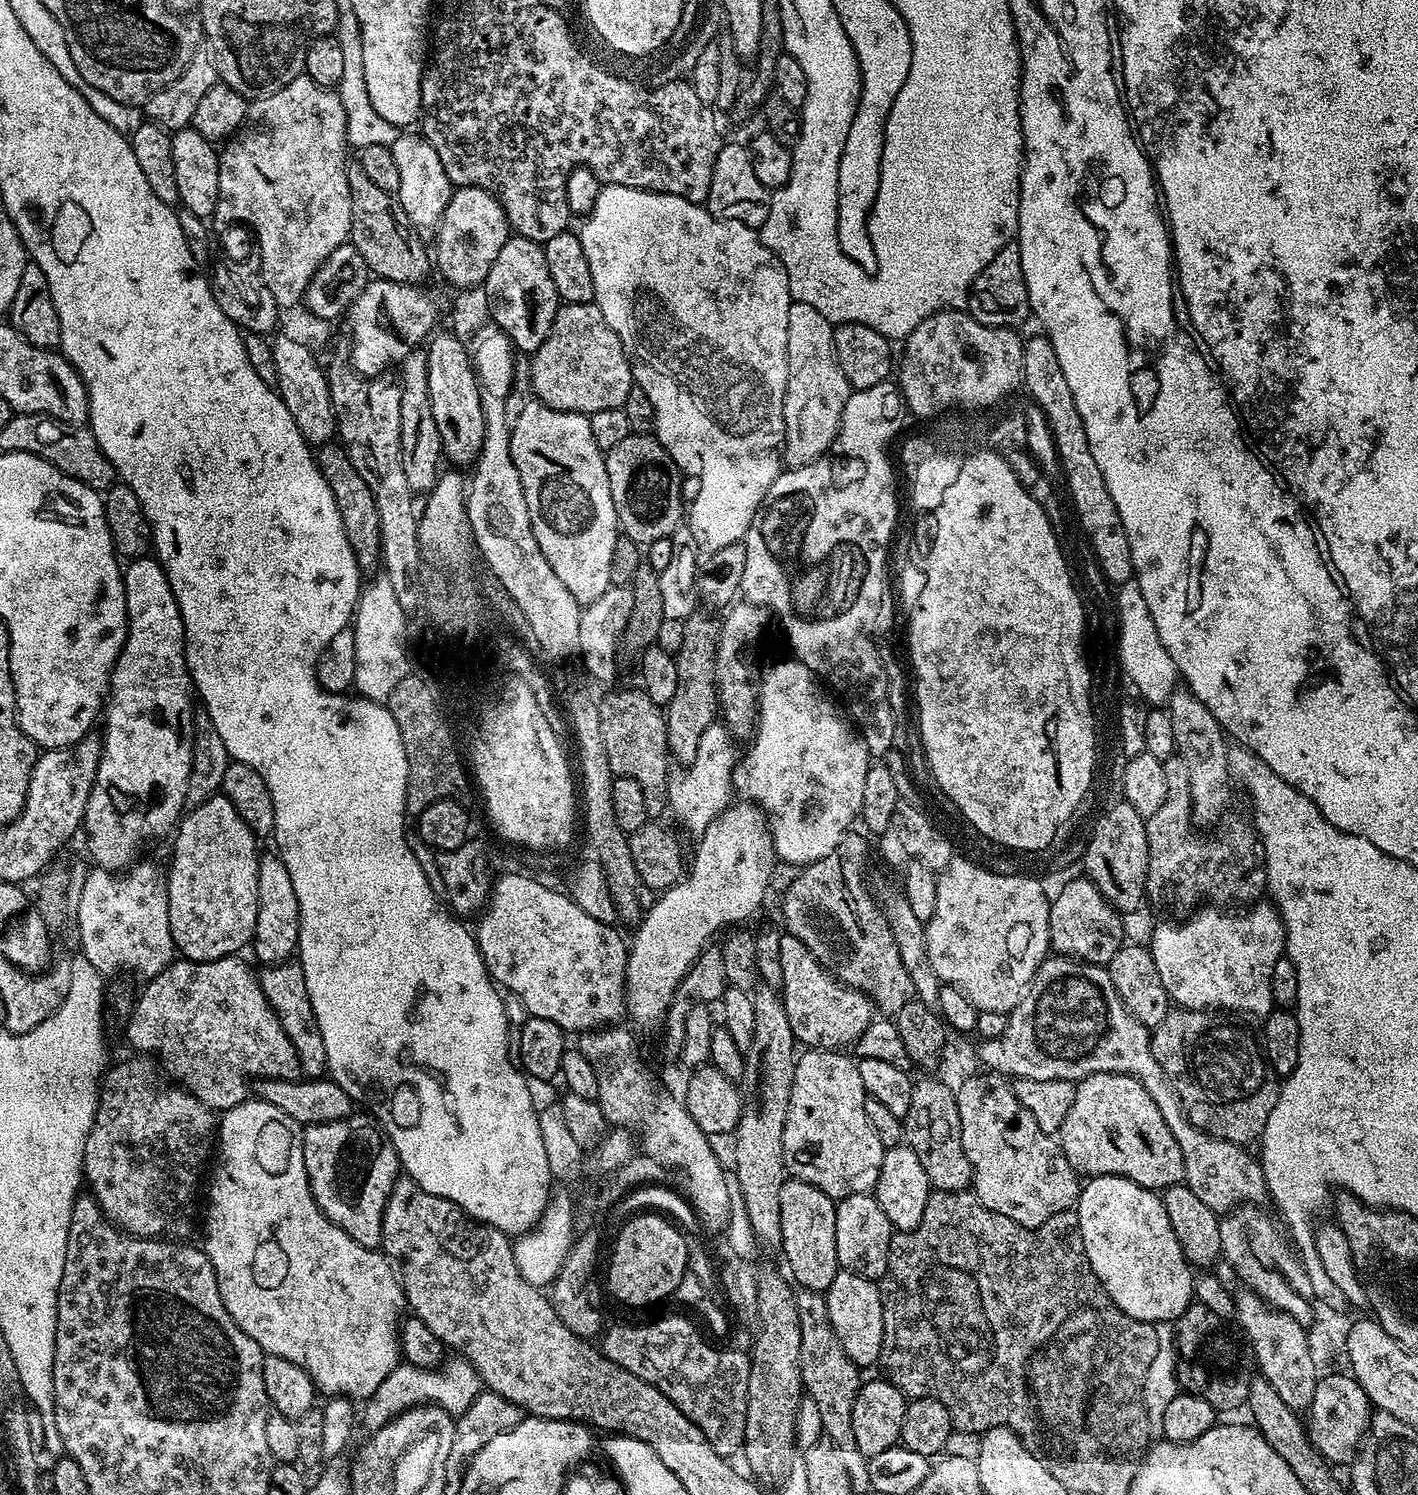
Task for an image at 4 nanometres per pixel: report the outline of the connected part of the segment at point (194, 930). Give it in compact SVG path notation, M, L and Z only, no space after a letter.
M215 794L208 800L202 802L200 806L189 811L187 815L179 821L175 829L174 837L176 841L172 844L172 865L166 868L166 883L168 885L168 913L170 914L170 930L176 943L177 953L185 960L217 960L223 956L231 956L241 951L240 947L247 945L251 941L253 932L256 931L256 915L258 914L258 866L260 865L261 853L256 852L258 838L242 822L238 810L223 796Z

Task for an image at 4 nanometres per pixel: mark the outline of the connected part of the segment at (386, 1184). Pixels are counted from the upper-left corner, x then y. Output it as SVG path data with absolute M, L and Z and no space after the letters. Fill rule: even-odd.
M353 1114L335 1120L334 1122L322 1122L321 1124L309 1124L303 1129L304 1165L308 1175L308 1185L312 1191L316 1205L324 1212L330 1222L334 1222L354 1242L358 1242L367 1248L379 1249L382 1244L382 1218L386 1210L386 1202L390 1198L392 1188L401 1175L400 1155L392 1145L392 1141L384 1135L384 1129L371 1115L359 1116Z

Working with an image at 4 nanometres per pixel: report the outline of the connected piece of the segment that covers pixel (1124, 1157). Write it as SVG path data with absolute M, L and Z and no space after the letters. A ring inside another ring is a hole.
M1099 1072L1087 1076L1076 1084L1074 1106L1070 1106L1070 1114L1066 1114L1066 1122L1062 1122L1058 1133L1058 1143L1066 1154L1070 1166L1085 1177L1124 1176L1138 1186L1153 1190L1163 1190L1181 1183L1184 1178L1182 1150L1178 1142L1174 1142L1174 1134L1170 1134L1170 1126L1166 1126L1166 1118L1162 1118L1162 1110L1150 1098L1150 1094L1142 1086L1142 1082L1127 1072Z

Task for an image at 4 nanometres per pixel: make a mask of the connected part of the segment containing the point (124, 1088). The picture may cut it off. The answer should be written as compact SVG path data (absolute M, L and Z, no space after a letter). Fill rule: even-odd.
M144 1054L133 1057L133 1060L124 1060L121 1064L113 1063L103 1077L100 1101L86 1138L83 1179L87 1187L88 1184L92 1187L89 1188L91 1195L96 1197L100 1209L117 1228L134 1236L188 1238L196 1224L196 1187L200 1184L200 1167L208 1151L211 1148L213 1151L218 1120L198 1098L165 1079L155 1059Z

